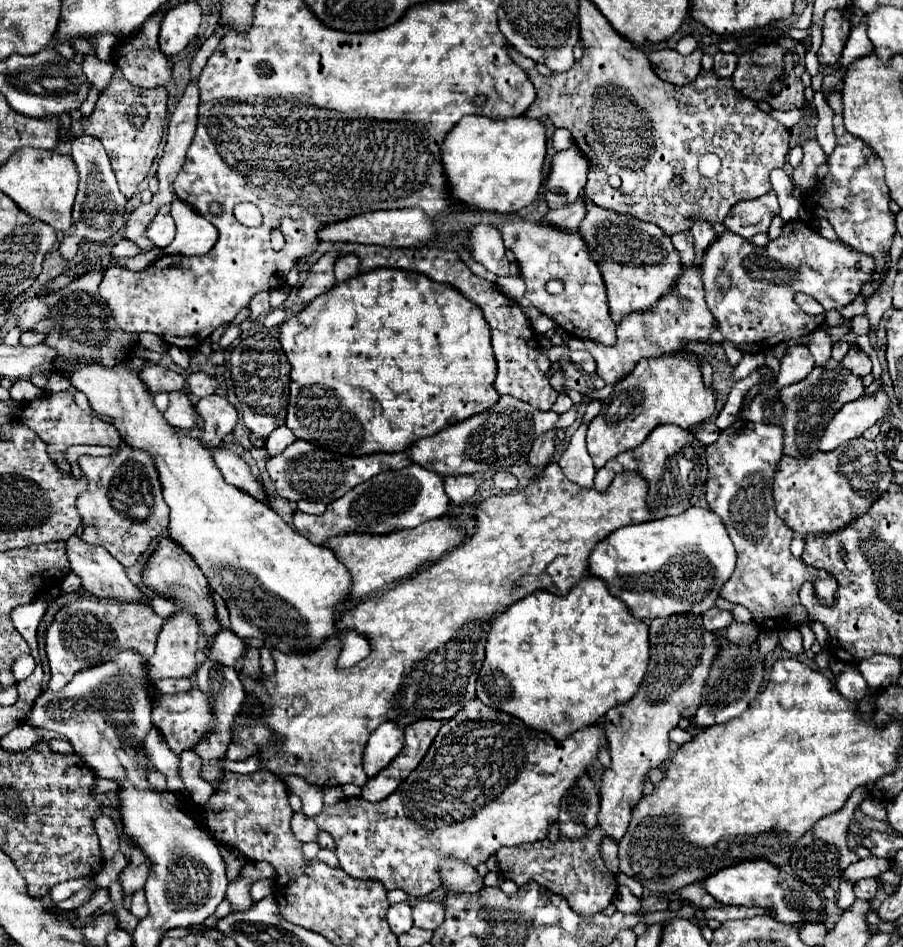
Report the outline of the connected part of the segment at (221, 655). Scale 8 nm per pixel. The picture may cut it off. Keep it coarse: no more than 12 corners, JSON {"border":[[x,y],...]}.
{"border":[[230,630],[214,636],[208,658],[236,666],[244,640]]}

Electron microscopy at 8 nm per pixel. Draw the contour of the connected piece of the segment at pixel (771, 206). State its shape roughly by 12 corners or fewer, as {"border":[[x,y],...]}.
{"border":[[774,190],[738,202],[726,216],[730,232],[750,240],[780,214]]}

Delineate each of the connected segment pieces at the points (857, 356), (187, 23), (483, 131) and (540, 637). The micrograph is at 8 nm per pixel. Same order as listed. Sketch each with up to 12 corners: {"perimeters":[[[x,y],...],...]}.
{"perimeters":[[[848,350],[844,366],[866,376],[872,370],[872,360],[862,350]],[[198,2],[168,10],[160,24],[160,50],[182,52],[196,36]],[[464,116],[444,138],[452,200],[514,214],[534,202],[544,126]],[[602,580],[492,618],[476,696],[564,740],[638,690]]]}

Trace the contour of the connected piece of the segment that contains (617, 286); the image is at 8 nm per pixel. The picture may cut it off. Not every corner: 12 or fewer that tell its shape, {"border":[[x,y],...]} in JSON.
{"border":[[584,198],[580,236],[610,316],[652,308],[682,272],[656,224]]}

